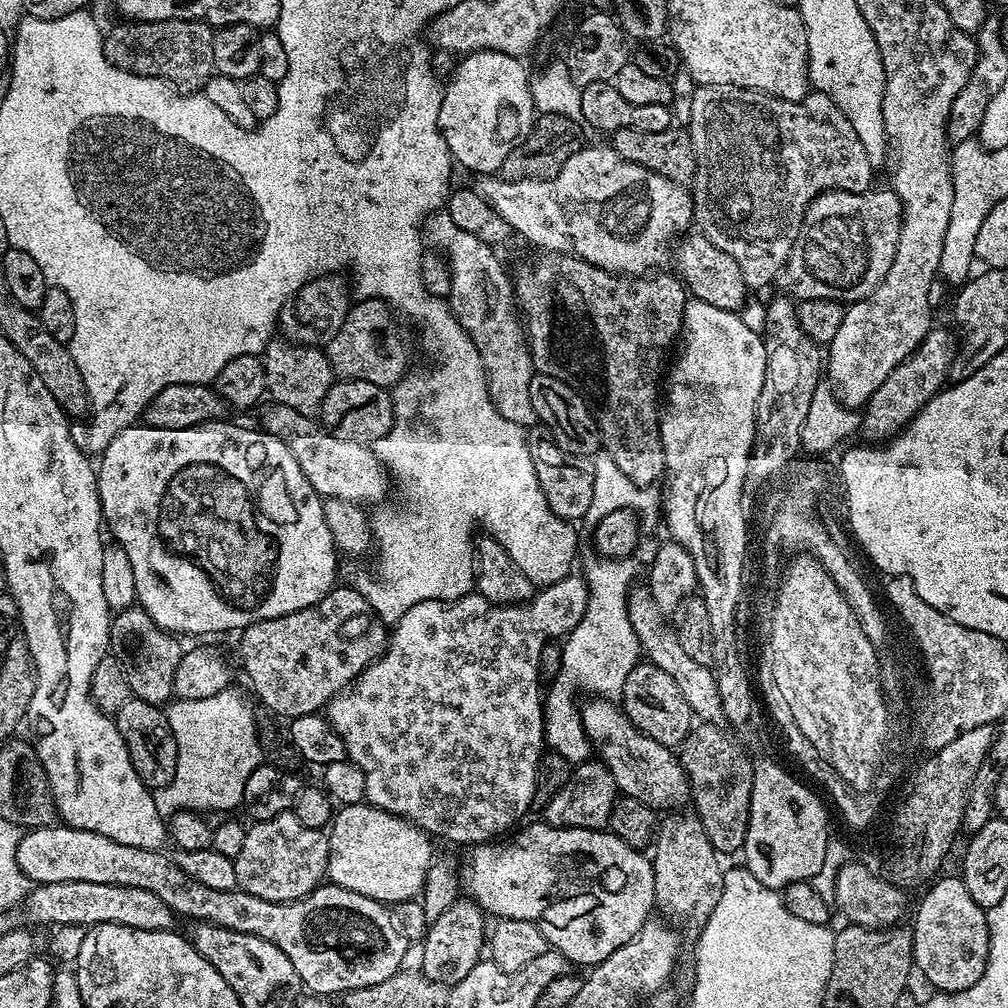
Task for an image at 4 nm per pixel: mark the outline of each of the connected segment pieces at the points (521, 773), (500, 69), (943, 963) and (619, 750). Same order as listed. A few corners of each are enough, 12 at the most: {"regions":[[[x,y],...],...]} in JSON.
{"regions":[[[527,604],[410,606],[326,709],[364,800],[452,844],[532,808],[542,646]],[[469,52],[443,89],[453,161],[499,173],[538,115],[525,61]],[[959,875],[927,885],[912,958],[936,992],[986,970],[985,905]],[[608,698],[579,705],[617,789],[653,810],[690,800],[679,755]]]}

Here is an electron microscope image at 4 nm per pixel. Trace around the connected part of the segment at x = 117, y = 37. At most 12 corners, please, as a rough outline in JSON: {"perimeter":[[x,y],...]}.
{"perimeter":[[120,22],[104,53],[196,94],[214,74],[211,24]]}

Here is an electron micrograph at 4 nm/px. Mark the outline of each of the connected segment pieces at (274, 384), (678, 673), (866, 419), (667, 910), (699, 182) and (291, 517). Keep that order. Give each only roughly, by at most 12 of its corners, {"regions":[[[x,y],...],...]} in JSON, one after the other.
{"regions":[[[272,338],[275,403],[315,417],[334,383],[327,351]],[[645,585],[627,613],[647,663],[674,678],[693,717],[723,717],[712,668],[682,650]],[[933,327],[862,409],[888,442],[949,383],[958,336]],[[695,815],[659,821],[655,911],[699,937],[725,869]],[[702,84],[695,223],[752,290],[874,166],[821,92]],[[133,426],[103,523],[173,634],[314,608],[324,501],[263,430]]]}

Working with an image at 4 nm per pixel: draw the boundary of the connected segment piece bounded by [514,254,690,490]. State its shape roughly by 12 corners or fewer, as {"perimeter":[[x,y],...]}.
{"perimeter":[[544,254],[514,272],[537,373],[584,383],[603,451],[664,476],[664,355],[690,296]]}

